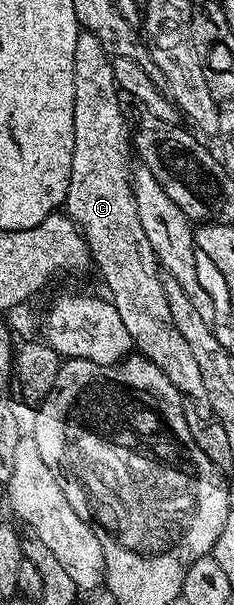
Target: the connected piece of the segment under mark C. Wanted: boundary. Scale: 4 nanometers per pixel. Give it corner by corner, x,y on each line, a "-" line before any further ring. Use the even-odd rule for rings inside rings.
78,32
75,43
75,151
71,155
71,179
63,209
85,237
92,264
101,268
101,277
109,288
108,296
130,332
136,352
158,365
182,398
201,399
205,397
205,384
199,363
195,363
187,339
183,339
173,326
158,260
136,214
130,181
131,164
125,154
131,149
131,125
121,114
120,100
113,63
109,53
103,51
103,43
99,43
95,35

